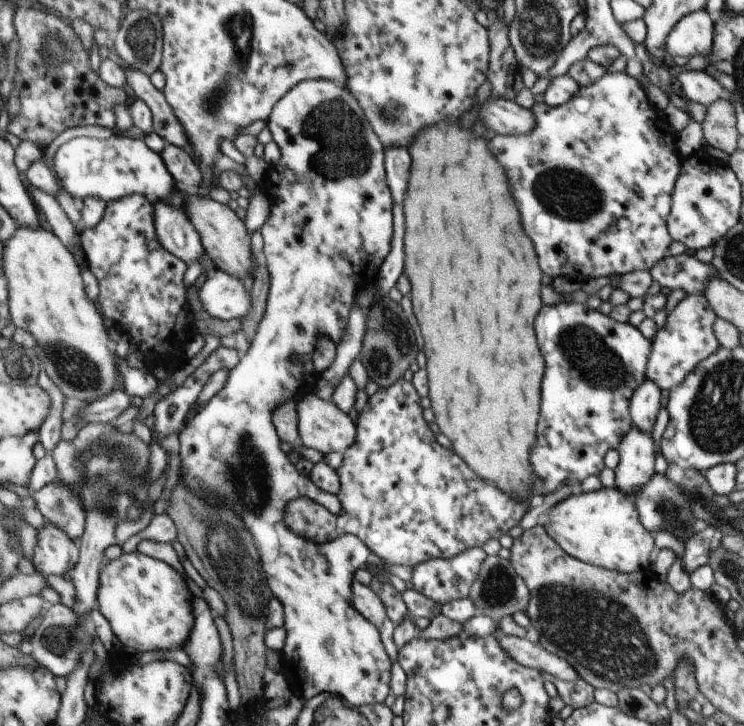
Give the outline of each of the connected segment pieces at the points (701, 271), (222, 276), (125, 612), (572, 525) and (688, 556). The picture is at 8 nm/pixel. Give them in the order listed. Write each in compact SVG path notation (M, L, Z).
M690 252L664 257L649 270L651 278L661 288L683 290L688 294L701 295L706 285L719 276L711 263L701 262Z
M216 269L206 278L197 293L201 308L219 320L241 320L251 309L251 296L247 294L240 279Z
M136 550L122 553L109 564L105 562L100 579L99 612L108 620L122 645L132 646L139 652L151 652L181 648L187 642L194 616L189 584L181 571Z
M601 487L599 490L591 492L575 490L564 500L555 503L548 512L548 520L544 529L560 545L561 550L572 555L573 558L596 567L630 573L637 568L649 567L647 558L649 558L649 552L653 548L653 532L645 530L640 520L633 497L617 488Z
M708 526L685 540L681 564L687 574L698 566L708 563L711 551L719 548L722 536L719 529Z

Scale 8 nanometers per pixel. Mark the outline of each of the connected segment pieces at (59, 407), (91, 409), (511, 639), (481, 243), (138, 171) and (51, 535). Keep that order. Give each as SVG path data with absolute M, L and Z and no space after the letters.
M41 369L41 374L37 378L37 384L41 386L49 396L52 396L52 412L44 426L39 432L39 442L45 450L46 454L51 454L55 450L55 446L64 438L62 428L64 423L64 403L66 402L65 394L59 389L49 378L49 376Z
M123 388L115 389L111 394L89 404L80 415L86 422L103 422L112 424L131 406L141 408L144 398L131 396Z
M498 630L495 633L495 638L501 648L513 660L520 662L521 666L540 670L567 682L573 682L579 677L563 657L547 652L538 642L530 642L525 637L504 635Z
M441 122L439 126L429 126L417 134L417 138L409 144L409 154L413 156L413 172L409 170L407 190L401 204L405 216L405 276L411 282L411 304L417 324L423 334L425 342L425 358L427 358L427 372L429 372L429 400L431 400L434 421L442 434L451 440L453 450L481 474L481 478L489 478L489 482L497 482L504 493L518 497L530 497L533 494L535 475L529 470L529 446L535 442L535 424L539 416L539 386L543 378L543 358L535 346L533 334L533 318L541 308L539 300L539 286L541 286L541 270L537 266L537 258L533 252L531 240L523 234L519 226L519 214L515 202L509 194L509 186L499 162L487 148L487 140L483 136L475 136L471 130L463 130L457 122Z
M115 132L107 139L90 137L71 139L61 145L53 155L52 168L77 204L82 204L84 198L88 196L101 197L110 203L112 200L121 200L124 196L132 194L145 195L152 203L155 203L179 192L175 177L169 172L161 152L151 150L143 139L121 136Z
M51 521L37 530L37 544L33 551L32 563L44 574L71 575L80 559L80 547L73 543L65 529L56 527Z

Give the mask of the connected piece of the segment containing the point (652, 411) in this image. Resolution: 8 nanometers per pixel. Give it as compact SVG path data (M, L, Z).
M648 378L634 391L628 402L628 413L631 415L633 428L650 434L657 410L660 408L659 391L655 383Z

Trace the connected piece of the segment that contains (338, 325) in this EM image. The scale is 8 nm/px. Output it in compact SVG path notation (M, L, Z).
M307 79L297 84L295 88L280 98L265 122L271 133L271 138L278 146L280 152L280 158L273 167L277 171L281 182L285 183L285 186L279 187L279 190L273 190L273 194L269 196L270 213L260 228L263 238L262 252L266 260L265 265L268 270L269 281L266 311L257 325L256 335L250 342L248 349L239 354L237 364L228 370L224 386L204 406L197 410L197 414L181 430L179 435L179 453L181 456L179 477L186 482L186 487L189 487L190 491L194 493L196 491L205 491L223 494L221 498L227 500L227 506L233 506L233 510L237 510L237 514L242 518L246 529L253 534L252 537L255 538L254 542L257 544L261 562L264 564L268 586L273 597L277 597L277 600L281 603L284 614L283 628L286 630L286 637L280 653L283 658L282 673L289 680L292 679L296 686L301 686L303 693L309 694L309 697L305 698L306 700L313 698L313 694L336 694L348 707L356 708L365 704L370 705L374 702L385 702L385 698L389 698L392 690L392 666L398 663L397 661L393 662L392 657L389 656L386 646L380 638L380 631L377 626L369 622L353 606L351 586L353 582L357 582L357 570L365 568L365 562L369 562L369 558L373 558L373 551L369 550L368 546L365 546L365 543L360 538L357 538L357 535L339 532L335 521L336 515L342 512L343 508L337 495L321 490L316 483L312 482L312 479L299 474L293 463L287 462L285 454L279 448L279 438L277 438L277 433L272 425L271 413L285 401L295 400L301 395L301 386L304 385L305 381L316 380L310 365L317 339L325 337L335 346L337 345L345 332L347 316L353 298L357 291L363 288L366 281L374 278L389 252L392 235L392 198L386 183L386 174L383 166L385 146L381 144L380 138L372 129L370 122L365 118L364 110L360 107L358 100L345 86L327 79Z

